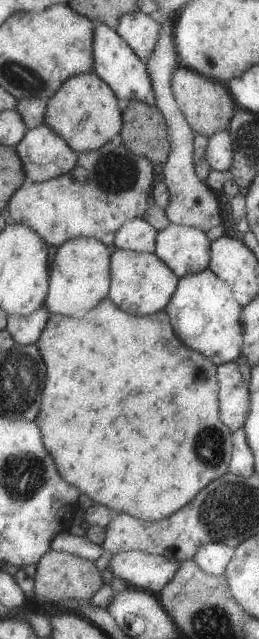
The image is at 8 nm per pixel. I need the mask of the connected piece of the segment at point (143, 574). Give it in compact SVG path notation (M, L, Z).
M144 551L114 552L109 562L114 577L122 578L129 587L154 594L158 594L172 580L179 566L180 563Z

